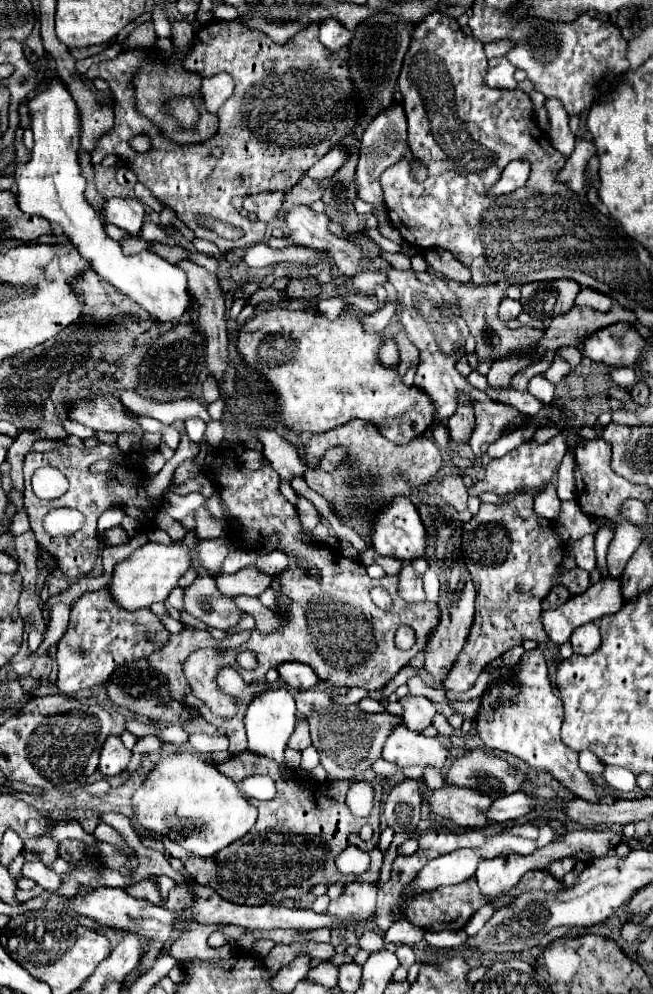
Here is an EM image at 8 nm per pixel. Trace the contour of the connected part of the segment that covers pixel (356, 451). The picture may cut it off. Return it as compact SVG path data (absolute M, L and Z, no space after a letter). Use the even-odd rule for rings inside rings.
M350 420L348 424L336 428L336 432L324 432L310 438L306 446L306 462L308 472L304 474L304 480L310 488L314 488L318 494L322 494L336 516L340 516L340 522L354 528L360 536L370 534L370 518L374 510L380 510L384 502L388 502L392 496L398 494L410 494L412 488L418 488L432 480L432 476L440 468L440 450L438 446L422 436L414 442L408 442L404 446L388 442L384 436L380 436L378 428L368 420ZM344 444L350 448L352 454L352 466L350 468L338 468L334 474L326 474L322 470L316 470L318 460L322 458L324 450L330 446Z

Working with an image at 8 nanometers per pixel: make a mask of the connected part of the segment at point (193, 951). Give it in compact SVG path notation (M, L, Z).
M189 908L184 909L186 920L188 920L188 928L182 934L182 938L178 942L174 942L174 946L170 948L170 954L178 960L192 960L192 958L228 958L232 954L232 946L222 946L222 948L210 948L208 946L208 936L224 924L203 925L196 921Z

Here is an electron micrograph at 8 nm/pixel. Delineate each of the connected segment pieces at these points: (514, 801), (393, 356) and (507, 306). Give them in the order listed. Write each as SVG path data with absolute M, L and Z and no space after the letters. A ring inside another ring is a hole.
M516 792L516 794L508 794L508 796L498 798L486 816L492 822L520 820L532 812L534 804L536 804L536 800L528 792Z
M386 340L386 344L380 348L378 356L380 356L380 362L382 362L382 364L392 366L392 368L396 368L396 366L398 366L398 362L400 362L398 346L396 346L396 342L394 342L394 340Z
M502 298L500 302L500 320L514 320L518 318L518 314L522 312L522 306L518 300L512 300L512 298Z

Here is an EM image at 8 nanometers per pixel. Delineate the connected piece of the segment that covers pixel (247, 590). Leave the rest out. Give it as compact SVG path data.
M248 566L238 570L236 574L222 574L218 580L218 590L232 598L236 594L248 594L248 596L260 596L266 588L272 584L272 576L260 572L256 566Z

